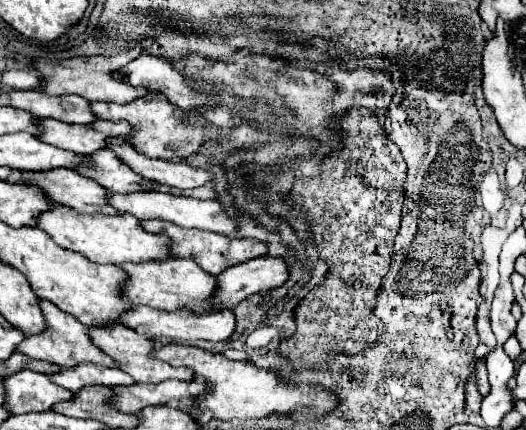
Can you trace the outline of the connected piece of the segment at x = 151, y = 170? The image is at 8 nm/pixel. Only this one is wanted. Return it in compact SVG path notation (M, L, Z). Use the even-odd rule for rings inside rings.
M125 139L115 141L115 145L111 145L111 149L119 157L123 157L123 161L127 161L127 165L131 165L131 169L135 169L139 175L143 175L151 181L163 183L163 185L171 185L177 189L193 189L193 187L201 187L201 185L207 185L213 181L213 175L209 171L193 169L187 163L149 159L143 153L139 153Z

